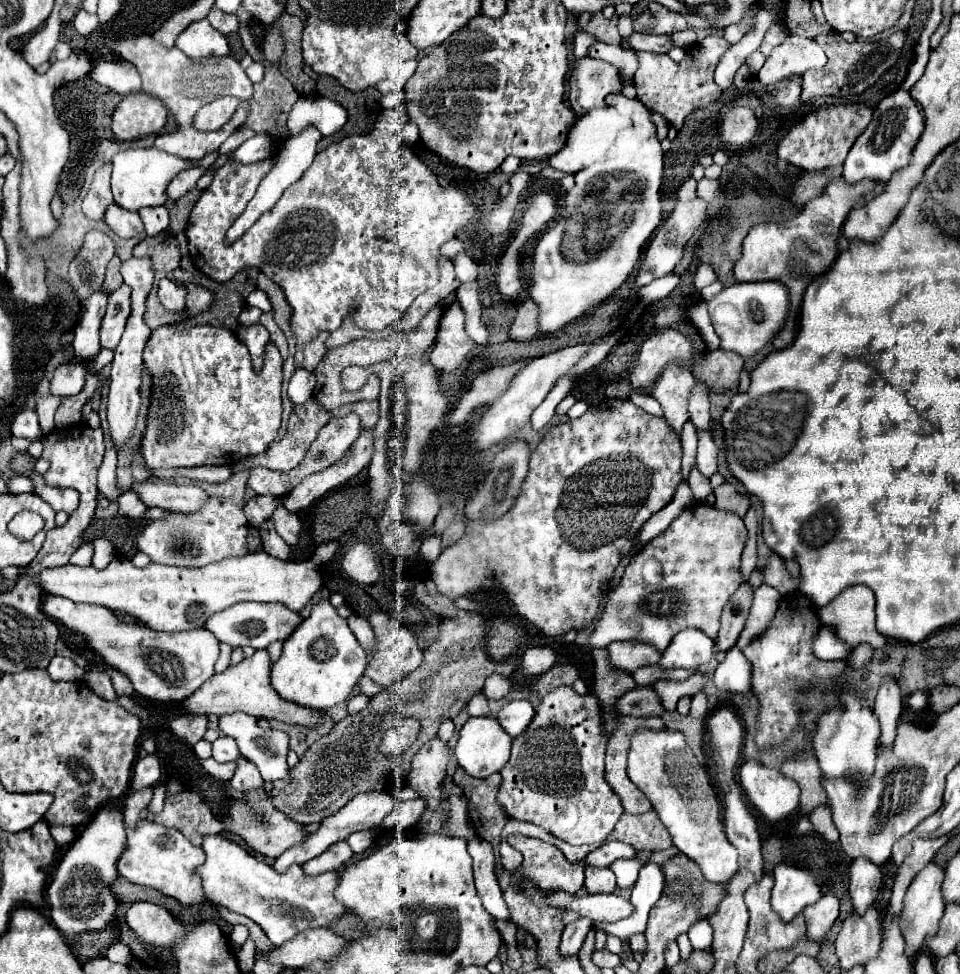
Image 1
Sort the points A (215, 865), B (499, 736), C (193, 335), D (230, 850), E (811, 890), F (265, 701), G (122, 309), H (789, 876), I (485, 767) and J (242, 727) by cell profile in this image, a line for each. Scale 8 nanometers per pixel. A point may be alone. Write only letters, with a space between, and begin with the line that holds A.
A D
B I
C
E H
F
G
J

